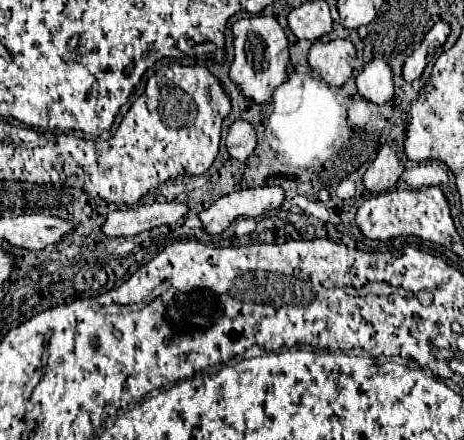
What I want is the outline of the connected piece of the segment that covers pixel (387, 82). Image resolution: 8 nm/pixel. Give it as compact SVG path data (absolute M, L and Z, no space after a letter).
M372 60L364 64L362 72L356 76L356 90L362 98L384 104L394 96L392 70L384 60Z

